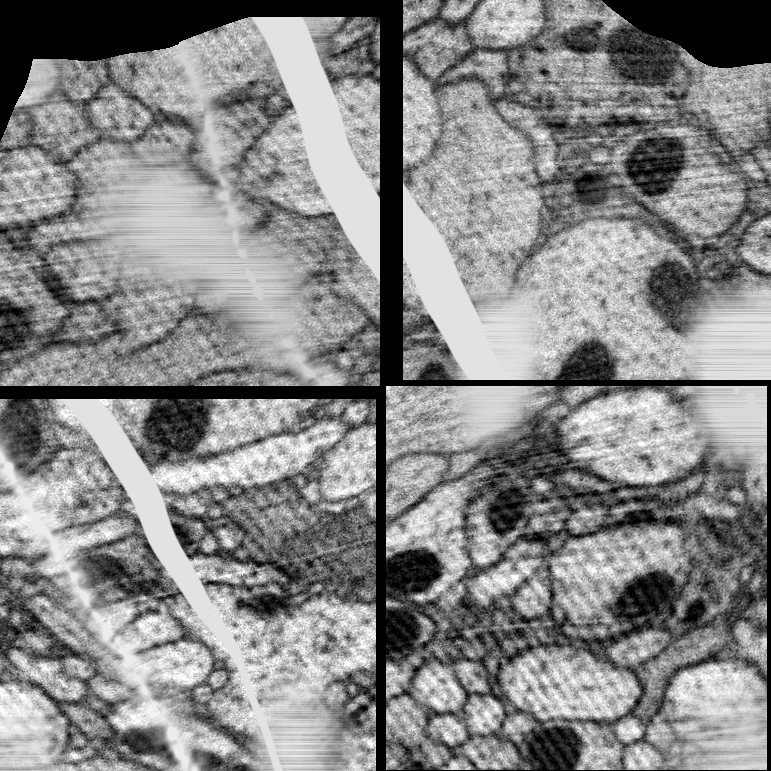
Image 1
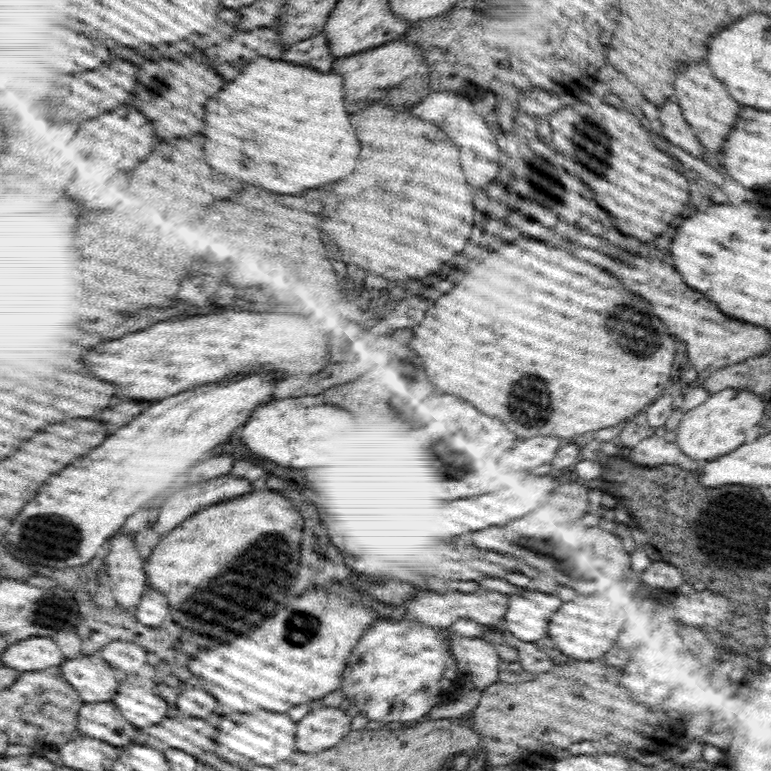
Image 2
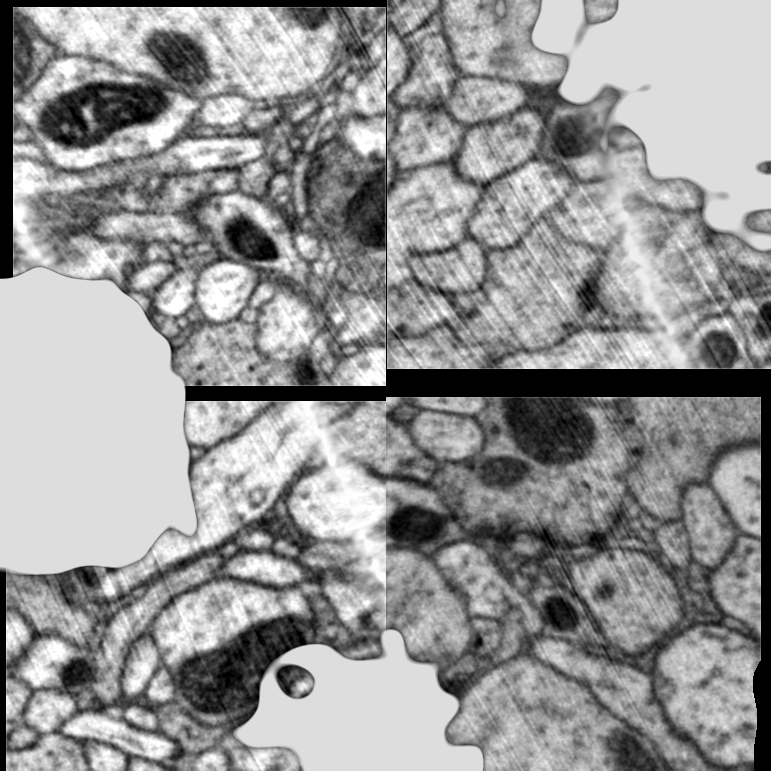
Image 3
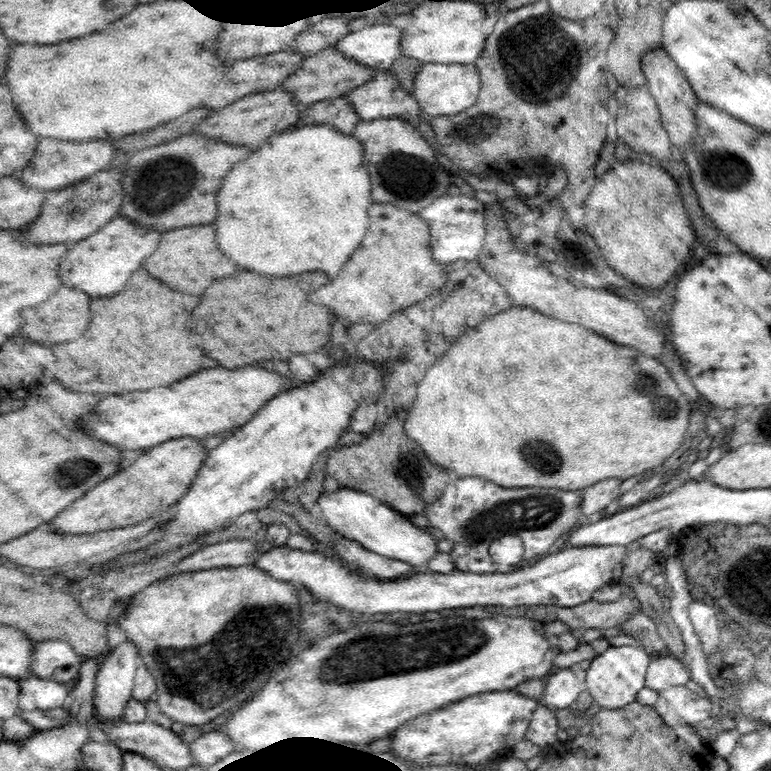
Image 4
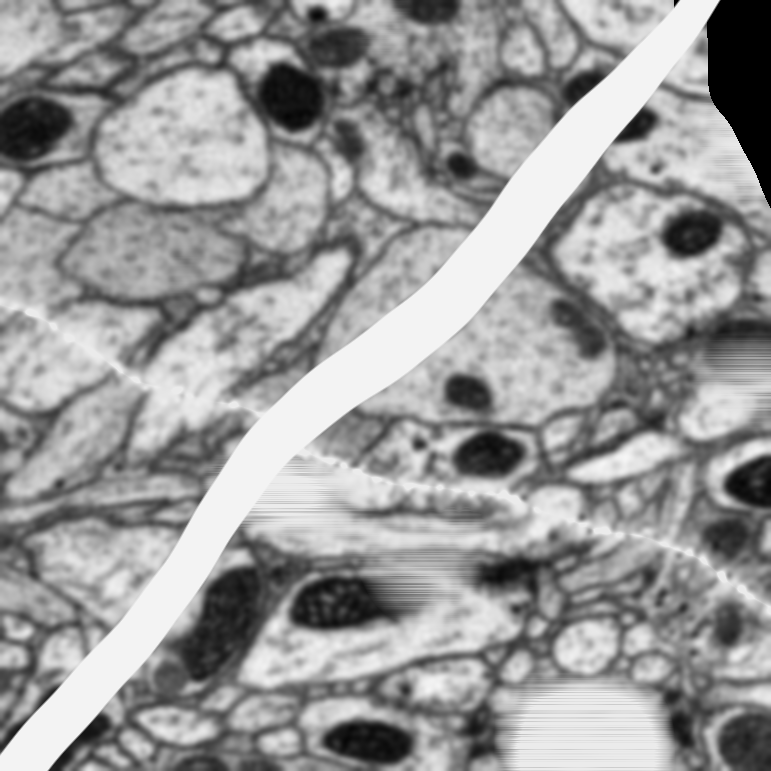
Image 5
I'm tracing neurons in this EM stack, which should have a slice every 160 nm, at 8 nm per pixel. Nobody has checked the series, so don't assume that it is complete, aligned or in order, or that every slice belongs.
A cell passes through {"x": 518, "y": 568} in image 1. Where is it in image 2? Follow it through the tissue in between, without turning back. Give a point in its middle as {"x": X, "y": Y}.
{"x": 182, "y": 505}

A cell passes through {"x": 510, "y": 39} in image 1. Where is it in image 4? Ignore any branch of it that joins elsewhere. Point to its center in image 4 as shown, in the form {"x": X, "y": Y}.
{"x": 441, "y": 91}

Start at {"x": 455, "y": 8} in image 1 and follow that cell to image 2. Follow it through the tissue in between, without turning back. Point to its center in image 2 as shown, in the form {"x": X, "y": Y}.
{"x": 358, "y": 22}

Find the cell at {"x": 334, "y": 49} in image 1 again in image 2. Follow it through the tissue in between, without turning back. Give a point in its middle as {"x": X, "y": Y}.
{"x": 264, "y": 13}

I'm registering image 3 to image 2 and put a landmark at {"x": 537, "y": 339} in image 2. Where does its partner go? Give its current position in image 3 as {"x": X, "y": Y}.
{"x": 543, "y": 753}

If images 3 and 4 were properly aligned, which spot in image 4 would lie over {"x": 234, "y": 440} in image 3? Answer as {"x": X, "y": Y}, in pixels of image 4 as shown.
{"x": 236, "y": 443}

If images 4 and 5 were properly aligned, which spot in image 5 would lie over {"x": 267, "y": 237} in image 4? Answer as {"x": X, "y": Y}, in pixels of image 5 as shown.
{"x": 170, "y": 168}

